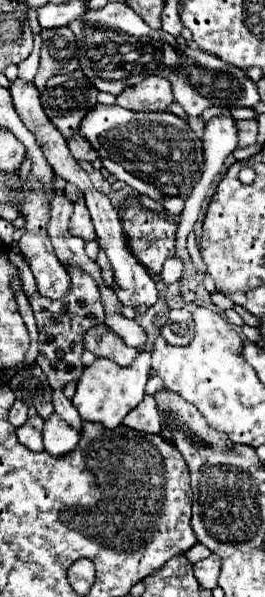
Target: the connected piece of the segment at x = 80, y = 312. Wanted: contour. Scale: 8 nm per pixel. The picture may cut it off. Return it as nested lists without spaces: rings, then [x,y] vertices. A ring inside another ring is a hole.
[[[62,262],[62,266],[66,268],[68,276],[70,276],[70,292],[58,300],[50,300],[42,294],[32,294],[28,296],[30,308],[34,312],[36,318],[36,326],[38,326],[38,358],[36,364],[42,368],[42,372],[46,374],[50,388],[52,388],[52,402],[54,402],[54,410],[76,430],[82,428],[82,418],[78,414],[78,410],[72,406],[72,402],[64,396],[64,386],[68,382],[76,382],[84,370],[80,356],[84,352],[84,344],[82,344],[82,336],[88,328],[98,326],[104,322],[104,306],[100,300],[100,290],[98,284],[94,282],[94,278],[90,274],[86,274],[80,266],[72,266],[68,262]]]

